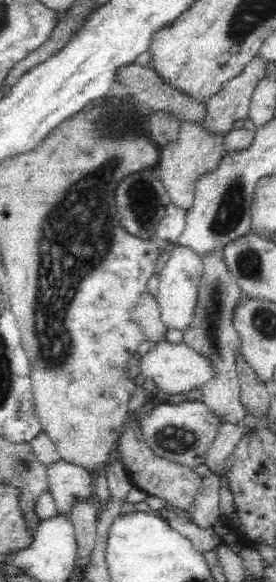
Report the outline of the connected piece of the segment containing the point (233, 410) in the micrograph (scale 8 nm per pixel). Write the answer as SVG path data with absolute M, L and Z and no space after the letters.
M205 255L203 261L203 277L198 299L193 315L192 325L183 331L183 342L194 351L204 356L215 369L215 376L205 383L201 389L203 402L207 408L220 419L221 423L231 423L244 427L244 418L248 415L247 409L241 404L241 385L236 376L235 356L240 352L240 336L232 326L234 307L245 297L236 279L228 272L222 257L214 259Z

